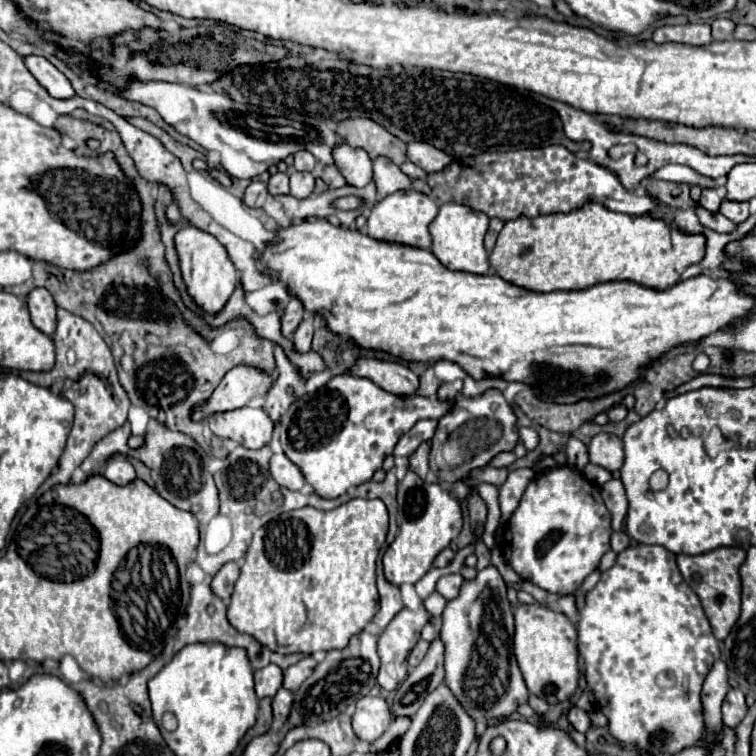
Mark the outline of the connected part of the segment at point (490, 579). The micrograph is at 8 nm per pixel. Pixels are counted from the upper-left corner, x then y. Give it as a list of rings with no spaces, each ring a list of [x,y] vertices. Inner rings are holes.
[[[494,566],[478,570],[476,578],[464,580],[458,598],[450,600],[440,616],[440,640],[444,642],[444,670],[450,690],[474,720],[494,720],[510,716],[518,704],[528,702],[528,688],[514,656],[514,616],[506,598],[506,584]]]

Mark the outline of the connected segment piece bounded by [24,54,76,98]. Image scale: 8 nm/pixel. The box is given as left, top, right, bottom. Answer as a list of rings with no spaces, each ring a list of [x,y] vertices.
[[[26,56],[24,58],[26,68],[32,72],[32,76],[48,90],[48,94],[52,94],[54,98],[72,98],[74,88],[68,82],[68,78],[52,64],[48,62],[44,56]]]

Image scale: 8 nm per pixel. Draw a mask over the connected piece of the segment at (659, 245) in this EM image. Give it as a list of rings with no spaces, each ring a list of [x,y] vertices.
[[[586,202],[566,214],[508,220],[490,254],[490,266],[504,280],[534,292],[582,290],[610,280],[630,280],[664,290],[674,286],[688,266],[698,264],[704,252],[704,234],[686,234],[650,214],[632,216],[612,212],[598,202]]]

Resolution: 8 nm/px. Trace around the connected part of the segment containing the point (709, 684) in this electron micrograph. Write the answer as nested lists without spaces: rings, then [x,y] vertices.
[[[718,660],[710,674],[706,676],[704,680],[704,688],[702,688],[702,696],[700,696],[700,702],[702,702],[702,714],[704,714],[704,724],[706,724],[706,730],[722,730],[724,732],[724,748],[728,752],[732,752],[732,730],[724,726],[722,722],[722,714],[720,714],[720,706],[724,702],[724,694],[728,694],[730,686],[728,686],[728,670],[724,666],[722,660]]]

